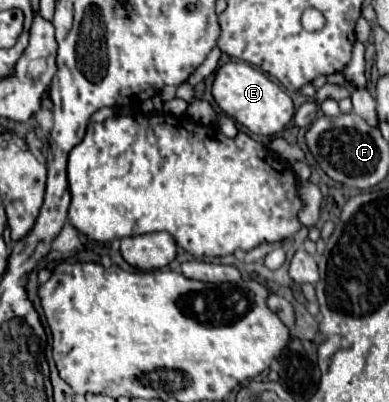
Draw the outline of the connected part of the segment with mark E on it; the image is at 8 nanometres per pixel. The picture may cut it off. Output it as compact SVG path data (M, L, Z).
M243 61L227 63L215 71L213 97L215 103L229 117L233 117L243 129L249 129L249 133L255 133L259 137L271 137L279 133L295 115L291 97L277 83L273 83L263 71Z

